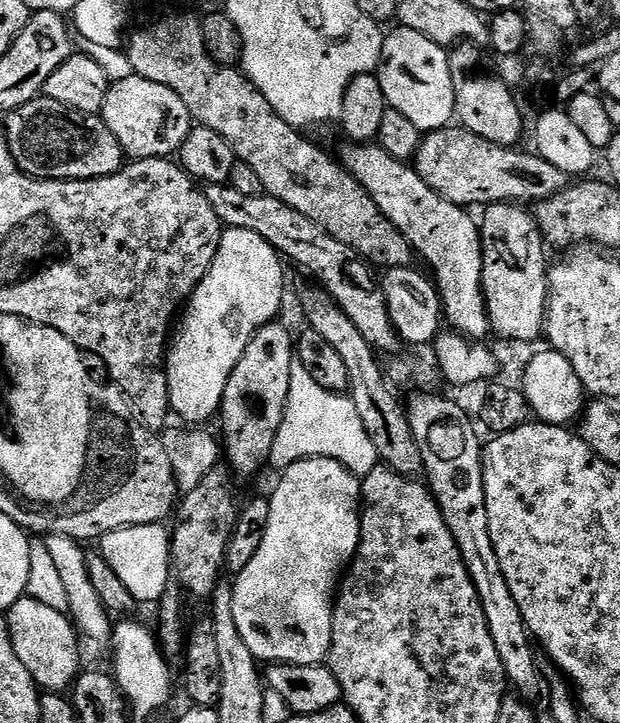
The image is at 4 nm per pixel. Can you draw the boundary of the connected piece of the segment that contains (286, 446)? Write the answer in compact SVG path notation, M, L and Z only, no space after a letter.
M296 360L291 366L290 398L287 399L286 414L274 438L269 465L283 472L294 462L314 457L330 457L346 466L358 478L367 476L370 470L379 465L374 442L370 441L351 397L323 389Z

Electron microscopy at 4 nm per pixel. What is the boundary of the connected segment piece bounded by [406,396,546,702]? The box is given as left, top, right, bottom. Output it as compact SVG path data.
M416 396L412 401L407 401L406 407L410 418L410 430L414 430L414 442L418 442L418 451L422 454L423 475L428 476L426 487L438 502L442 518L450 534L454 534L454 542L462 554L462 562L466 562L466 570L474 582L474 590L478 590L478 598L486 614L486 626L490 626L490 638L494 638L498 658L502 658L507 683L511 687L513 684L517 688L513 689L523 699L529 702L543 701L546 696L546 681L536 665L538 652L532 637L528 634L522 610L518 610L518 602L514 602L514 594L510 594L510 586L506 586L506 574L502 574L502 566L498 566L498 554L494 554L494 542L490 542L490 522L486 518L482 439L480 440L479 434L476 433L471 418L454 401L447 400L444 396Z

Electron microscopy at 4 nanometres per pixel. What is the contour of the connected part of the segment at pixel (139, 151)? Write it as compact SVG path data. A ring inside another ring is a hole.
M135 74L125 80L117 80L109 87L102 119L106 122L106 126L110 126L110 134L118 138L125 157L133 161L163 160L175 157L180 151L182 142L186 142L186 138L194 127L194 121L186 102L182 102L182 98L174 94L170 86L158 86L158 82L150 82Z

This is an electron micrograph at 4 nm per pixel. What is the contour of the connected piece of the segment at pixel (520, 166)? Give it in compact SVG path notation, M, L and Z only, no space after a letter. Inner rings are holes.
M461 126L439 128L437 132L429 132L421 139L420 149L416 151L414 167L416 173L442 198L454 202L459 208L475 209L475 204L487 206L489 204L506 204L519 202L524 206L535 206L541 200L554 198L562 190L570 187L570 178L558 166L550 166L546 158L542 158L535 151L519 152L519 147L508 147L487 141L478 134L469 132Z

